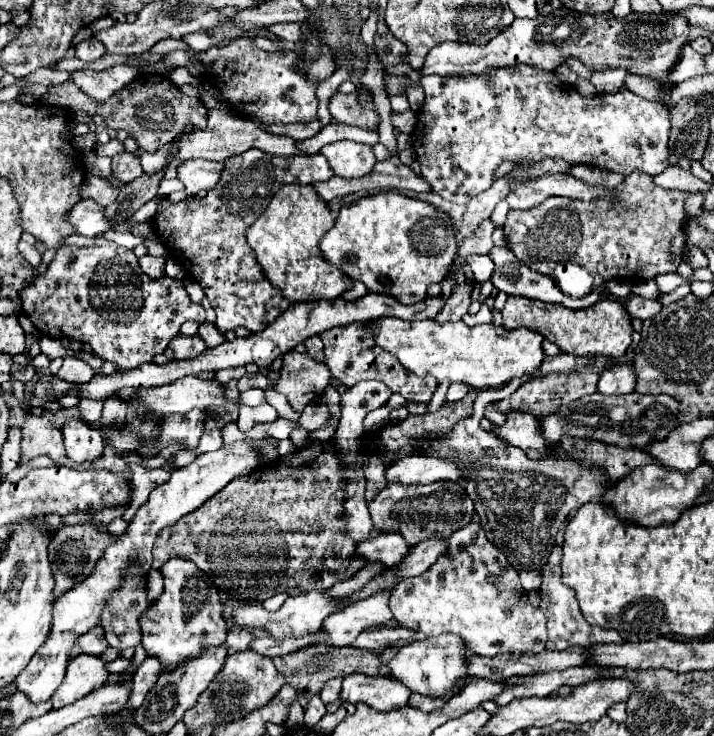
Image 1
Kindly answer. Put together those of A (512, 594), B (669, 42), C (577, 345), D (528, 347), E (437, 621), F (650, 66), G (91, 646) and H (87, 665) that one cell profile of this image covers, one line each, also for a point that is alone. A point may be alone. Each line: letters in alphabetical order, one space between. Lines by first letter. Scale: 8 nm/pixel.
A E
B F
C
D
G
H

